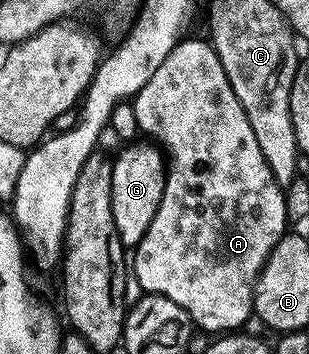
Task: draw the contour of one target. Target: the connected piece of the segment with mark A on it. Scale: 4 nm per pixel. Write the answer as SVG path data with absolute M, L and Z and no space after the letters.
M180 39L175 49L157 66L157 74L145 82L142 90L135 95L133 103L135 105L135 118L140 133L149 132L157 136L162 142L162 147L169 153L169 167L167 170L167 185L161 198L161 206L141 242L133 249L133 271L139 279L142 291L147 294L164 296L177 306L181 306L191 315L192 321L199 324L207 332L219 332L215 334L227 334L232 330L239 330L247 319L253 316L253 301L255 298L255 279L259 277L259 272L263 264L267 261L273 246L285 235L289 228L289 221L286 212L286 202L284 200L284 189L275 181L270 167L266 164L265 156L261 152L261 147L257 144L253 129L249 124L249 118L237 102L237 94L233 94L233 86L229 86L229 78L219 61L219 55L215 53L214 47L206 39L187 40Z

